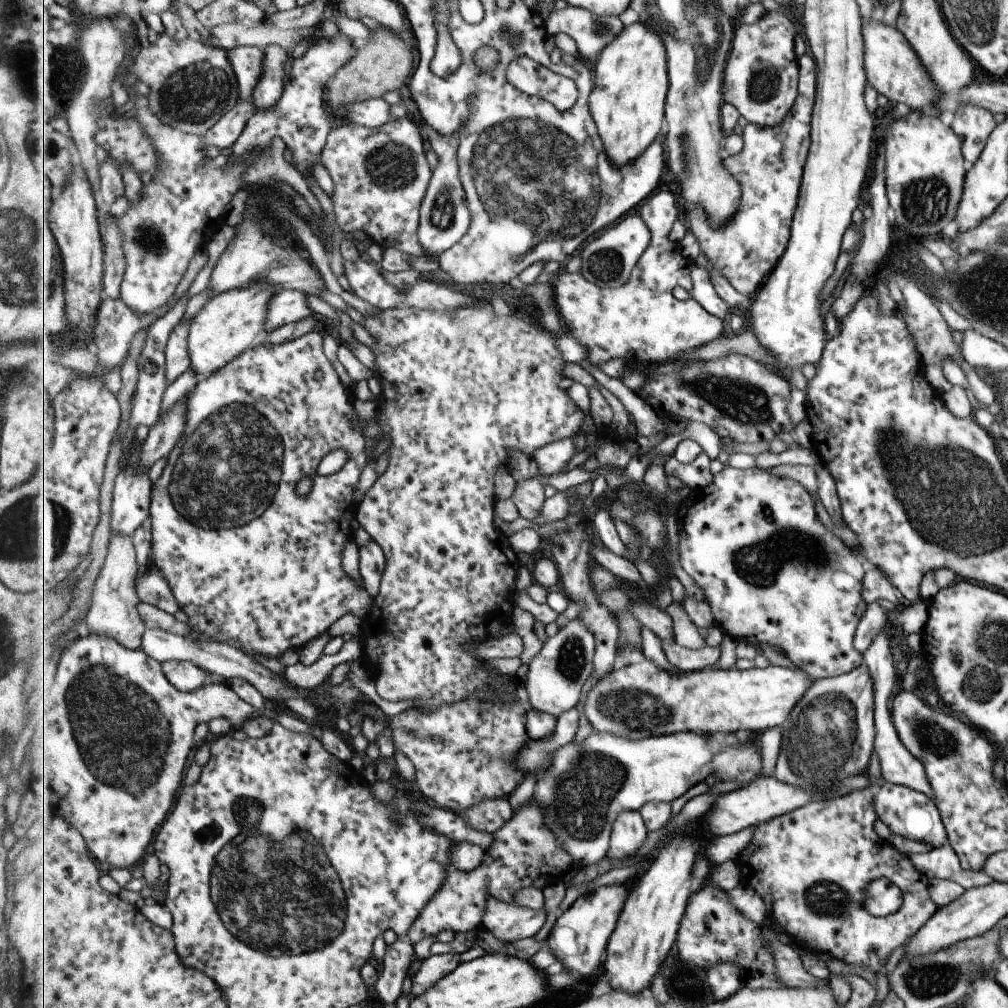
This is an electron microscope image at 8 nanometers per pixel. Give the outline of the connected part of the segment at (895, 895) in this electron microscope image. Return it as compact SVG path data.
M876 879L866 887L863 906L873 917L894 914L901 904L900 891L888 879Z

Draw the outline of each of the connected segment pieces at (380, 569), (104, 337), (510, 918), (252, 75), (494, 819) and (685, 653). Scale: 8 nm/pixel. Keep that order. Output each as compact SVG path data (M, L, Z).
M372 540L360 548L360 574L364 588L375 600L380 594L382 579L386 570L386 555Z
M105 299L100 306L96 328L94 329L96 330L94 344L95 348L97 348L98 365L106 369L120 368L125 356L127 356L127 352L129 352L129 346L131 346L135 334L146 327L149 330L157 319L166 315L170 310L167 303L159 311L148 312L148 315L146 315L133 310L123 299Z
M492 897L484 916L484 928L504 943L533 938L547 922L547 912L521 905L510 905Z
M238 46L229 51L229 58L239 80L241 99L251 99L262 79L264 71L264 49L256 46Z
M508 798L485 800L483 804L477 804L477 806L458 812L458 814L465 818L465 822L471 828L477 828L477 830L492 835L504 828L505 824L508 824L515 815Z
M661 641L663 652L669 663L683 671L695 671L704 666L715 663L721 655L720 648L704 647L700 649L686 649L675 641L666 643Z

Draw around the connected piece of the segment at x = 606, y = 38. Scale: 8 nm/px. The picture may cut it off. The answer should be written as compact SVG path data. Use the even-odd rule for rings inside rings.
M568 5L561 10L552 10L546 20L546 29L548 34L567 33L577 42L581 57L595 58L610 45L624 30L623 20L619 16L605 15L599 16L593 14L590 10Z

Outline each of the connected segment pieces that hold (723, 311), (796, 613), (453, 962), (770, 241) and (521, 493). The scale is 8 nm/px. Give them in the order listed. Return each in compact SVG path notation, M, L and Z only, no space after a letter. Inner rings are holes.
M695 266L692 270L694 287L691 292L710 313L722 319L731 311L730 306L719 296L712 281L712 274L708 268Z
M724 467L721 472L715 474L713 484L701 488L701 490L691 490L688 497L678 507L676 518L680 533L681 565L703 588L719 629L729 632L737 642L744 641L755 646L767 644L776 647L801 672L808 674L813 680L835 677L860 667L863 663L863 657L861 653L856 652L853 643L855 642L857 625L865 612L863 596L861 595L864 571L860 560L856 560L852 556L849 546L847 548L839 538L828 532L817 519L813 512L813 502L807 492L807 486L801 485L799 479L779 477L758 467L746 470Z
M459 954L431 955L421 962L413 974L411 992L415 997L423 997L426 991L433 989L439 981L459 968Z
M801 56L801 87L797 104L792 112L785 116L781 124L773 127L759 126L748 123L740 132L743 138L743 149L737 155L726 156L726 167L740 180L742 186L742 203L733 220L717 227L710 222L707 213L700 206L689 208L689 231L699 239L702 252L718 271L741 293L753 296L763 288L772 275L772 271L785 255L789 242L792 240L792 224L797 208L800 205L801 176L810 144L810 119L814 104L815 64L811 56Z
M537 476L512 484L510 498L518 507L520 516L529 521L538 519L548 497L546 486L543 486Z

